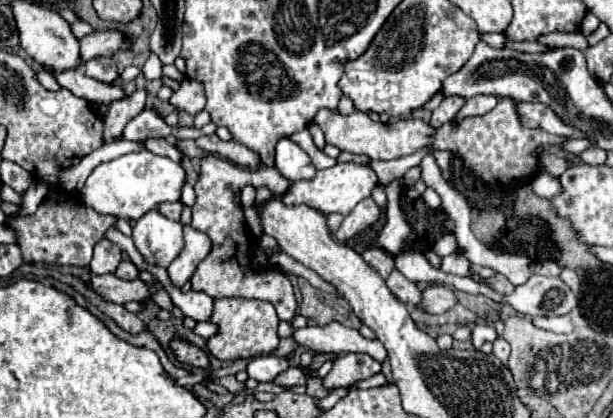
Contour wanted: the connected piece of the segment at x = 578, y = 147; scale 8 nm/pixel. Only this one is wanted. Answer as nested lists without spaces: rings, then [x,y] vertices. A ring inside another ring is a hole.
[[[569,140],[569,142],[563,142],[563,150],[571,152],[571,154],[581,154],[587,148],[591,148],[589,140]]]

